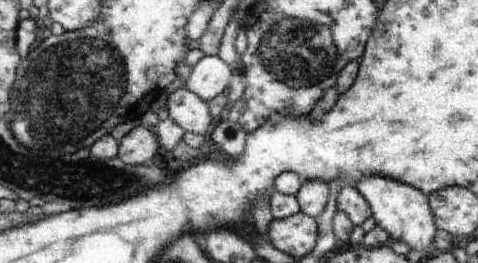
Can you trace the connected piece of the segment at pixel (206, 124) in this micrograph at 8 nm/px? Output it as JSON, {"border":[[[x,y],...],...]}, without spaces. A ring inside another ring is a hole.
{"border":[[[185,87],[168,95],[165,106],[169,117],[185,132],[205,136],[217,121],[210,117],[208,104]]]}

